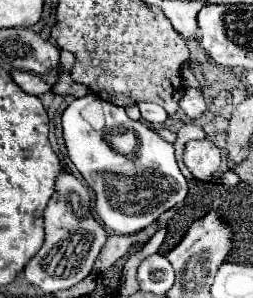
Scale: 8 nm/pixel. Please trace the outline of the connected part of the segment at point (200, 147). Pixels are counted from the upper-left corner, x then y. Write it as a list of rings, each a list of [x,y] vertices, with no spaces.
[[[207,138],[189,140],[185,144],[185,166],[197,180],[211,180],[211,176],[219,170],[219,164],[221,152]]]

